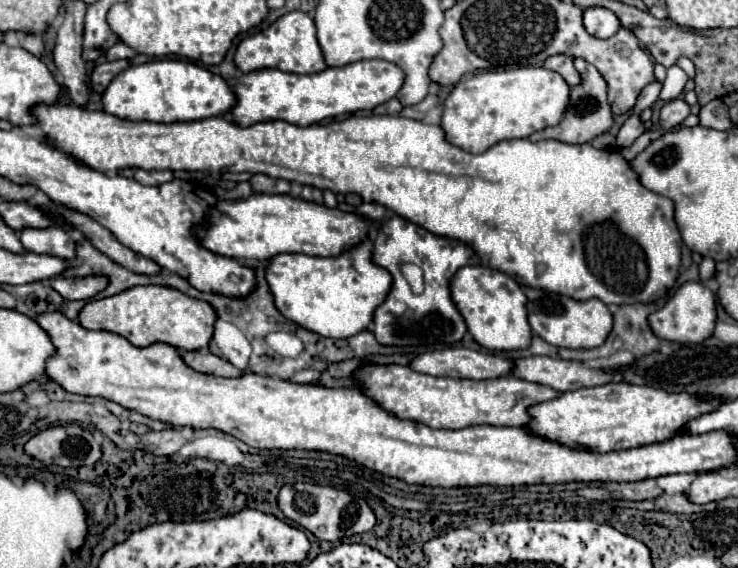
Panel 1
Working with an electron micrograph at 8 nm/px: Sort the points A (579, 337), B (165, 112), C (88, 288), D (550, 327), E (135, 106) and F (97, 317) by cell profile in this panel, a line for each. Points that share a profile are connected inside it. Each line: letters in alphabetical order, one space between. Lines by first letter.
A D
B E
C
F

